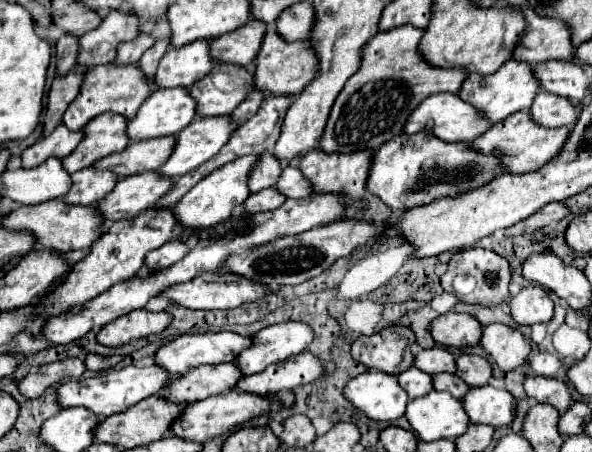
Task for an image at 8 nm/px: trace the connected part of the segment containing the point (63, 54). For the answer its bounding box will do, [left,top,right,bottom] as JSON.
[55,34,77,76]

